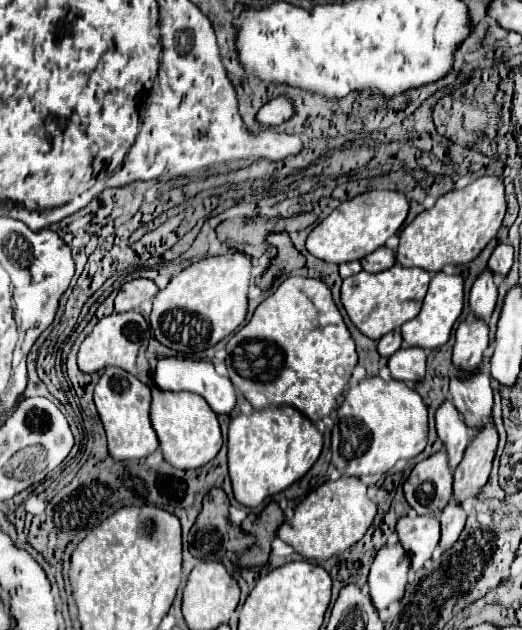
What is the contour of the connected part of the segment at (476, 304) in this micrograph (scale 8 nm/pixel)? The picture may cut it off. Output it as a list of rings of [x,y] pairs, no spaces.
[[[486,269],[472,285],[470,289],[470,311],[472,315],[482,321],[488,321],[492,317],[492,311],[496,307],[496,285],[492,273]]]

